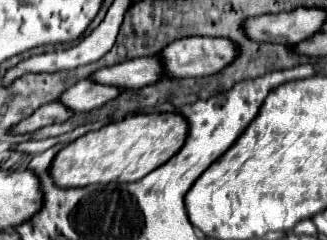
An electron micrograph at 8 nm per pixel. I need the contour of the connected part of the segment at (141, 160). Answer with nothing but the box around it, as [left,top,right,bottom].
[49,113,187,187]

